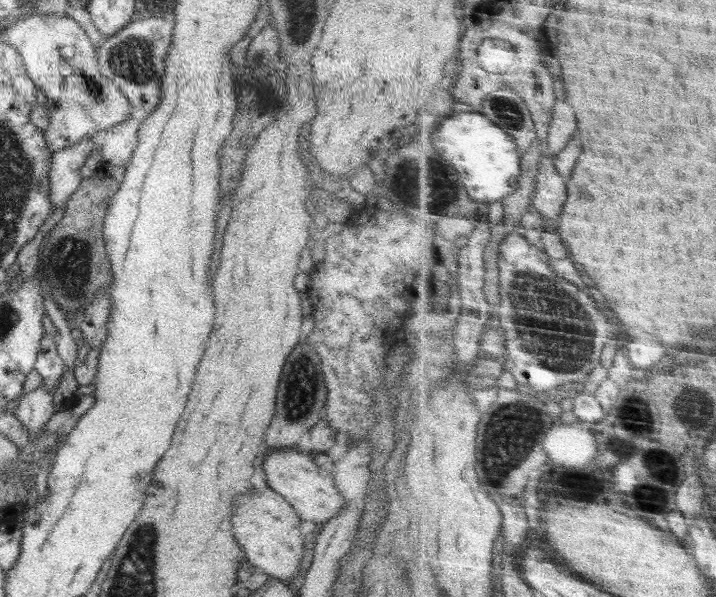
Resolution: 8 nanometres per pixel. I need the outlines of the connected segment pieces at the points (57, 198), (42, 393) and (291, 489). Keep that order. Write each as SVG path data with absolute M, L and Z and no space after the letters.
M98 134L90 135L88 140L80 141L70 148L52 154L52 166L50 166L48 177L50 177L53 211L66 208L71 195L79 188L80 182L83 181L80 168L94 150L96 143L101 143Z
M44 385L26 392L18 401L18 407L13 410L16 418L27 428L30 436L39 436L44 425L50 421L54 412L54 392Z
M280 448L265 452L263 469L268 478L268 486L296 509L296 514L301 520L324 526L328 520L336 518L340 510L346 506L344 497L336 489L330 468L318 466L314 458L305 450Z

